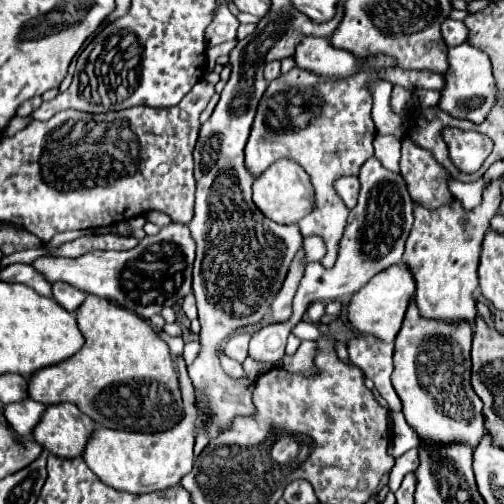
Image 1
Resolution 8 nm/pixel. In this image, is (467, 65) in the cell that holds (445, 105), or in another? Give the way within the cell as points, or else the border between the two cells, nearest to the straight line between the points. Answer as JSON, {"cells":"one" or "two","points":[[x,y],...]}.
{"cells":"one","points":[[458,93]]}

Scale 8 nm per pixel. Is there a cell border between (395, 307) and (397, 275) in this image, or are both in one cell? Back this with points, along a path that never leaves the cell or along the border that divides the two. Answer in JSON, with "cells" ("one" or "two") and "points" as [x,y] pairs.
{"cells":"one","points":[[393,291]]}

